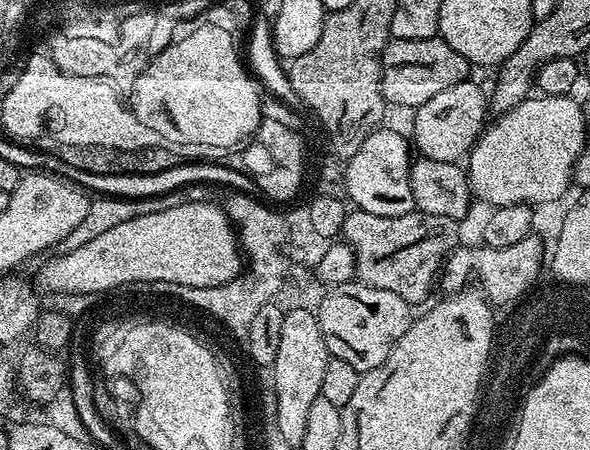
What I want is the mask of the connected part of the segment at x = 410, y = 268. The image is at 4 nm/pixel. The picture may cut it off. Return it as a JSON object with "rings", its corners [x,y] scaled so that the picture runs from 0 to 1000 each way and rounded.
{"rings":[[[607,467],[590,469],[585,493],[581,496],[581,513],[578,518],[580,531],[602,558],[602,622],[619,636],[632,636],[636,644],[659,644],[666,653],[673,653],[686,673],[708,680],[717,664],[731,649],[731,638],[739,638],[741,624],[747,613],[747,573],[756,571],[759,560],[769,560],[775,549],[775,536],[778,516],[775,509],[773,491],[763,489],[761,484],[741,484],[741,476],[720,476],[708,467],[702,471],[688,471],[678,480],[641,480],[639,476],[625,476],[624,471],[612,471]]]}

